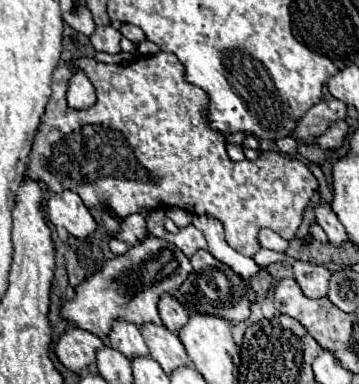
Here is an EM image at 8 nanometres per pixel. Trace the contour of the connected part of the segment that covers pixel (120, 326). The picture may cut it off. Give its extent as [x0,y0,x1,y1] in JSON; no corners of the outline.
[108,321,148,359]

